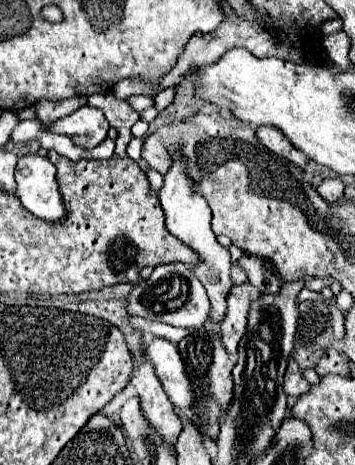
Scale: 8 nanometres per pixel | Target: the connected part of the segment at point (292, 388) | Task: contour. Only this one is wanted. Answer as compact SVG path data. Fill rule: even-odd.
M290 359L286 375L284 375L284 391L286 391L286 395L300 397L300 395L308 393L308 389L310 389L310 383L304 379L302 369L298 367L298 363L294 359Z

